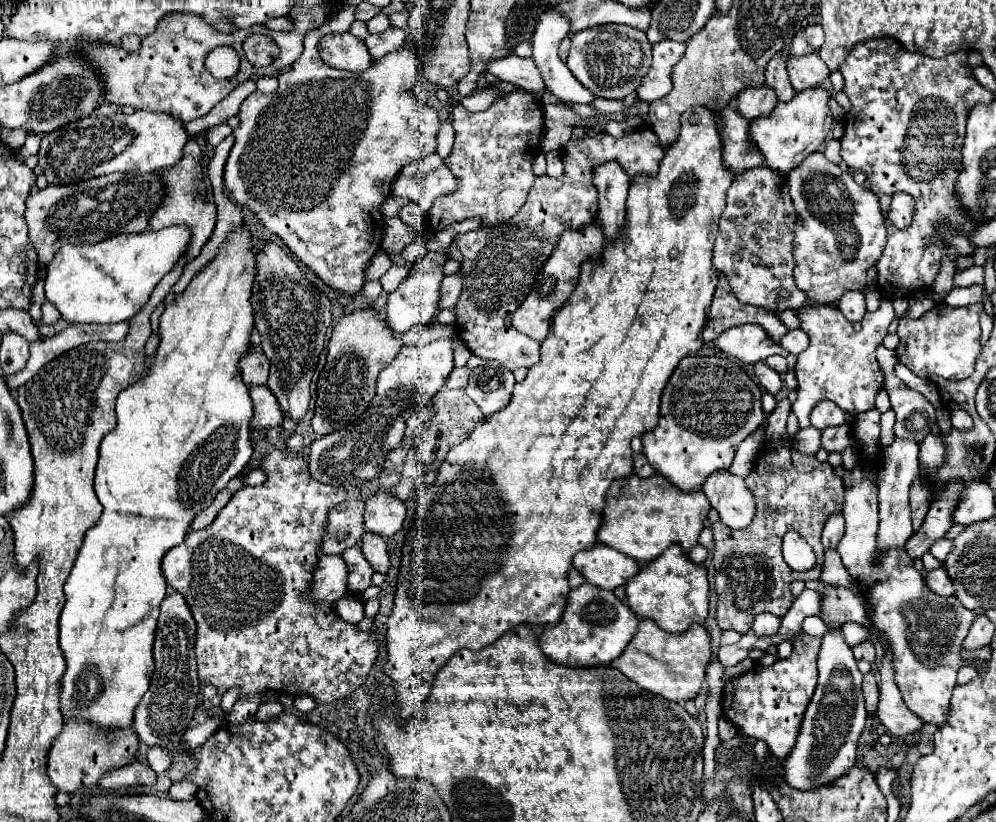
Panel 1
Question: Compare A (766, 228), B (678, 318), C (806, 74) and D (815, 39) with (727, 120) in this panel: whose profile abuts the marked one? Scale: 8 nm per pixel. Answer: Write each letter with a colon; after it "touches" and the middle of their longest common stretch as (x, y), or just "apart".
A: touches (749, 168)
B: touches (722, 145)
C: apart
D: apart

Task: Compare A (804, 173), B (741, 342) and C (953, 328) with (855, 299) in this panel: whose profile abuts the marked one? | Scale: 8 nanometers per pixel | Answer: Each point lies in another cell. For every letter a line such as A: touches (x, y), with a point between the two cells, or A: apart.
A: touches (845, 292)
B: apart
C: apart

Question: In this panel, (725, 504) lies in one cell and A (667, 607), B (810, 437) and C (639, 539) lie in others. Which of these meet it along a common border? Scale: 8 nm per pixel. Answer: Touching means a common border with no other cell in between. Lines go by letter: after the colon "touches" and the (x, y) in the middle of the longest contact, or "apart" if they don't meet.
A: apart
B: apart
C: touches (707, 498)

